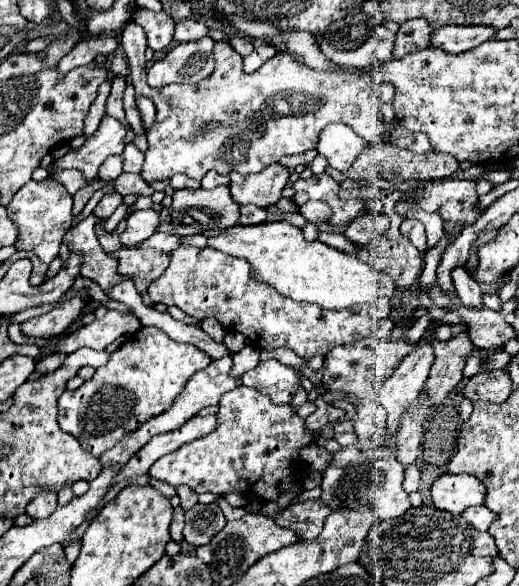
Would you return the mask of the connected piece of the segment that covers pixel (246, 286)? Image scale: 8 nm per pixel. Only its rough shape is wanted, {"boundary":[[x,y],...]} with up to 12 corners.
{"boundary":[[177,247],[153,303],[299,357],[371,333],[363,311],[297,303],[245,259]]}

